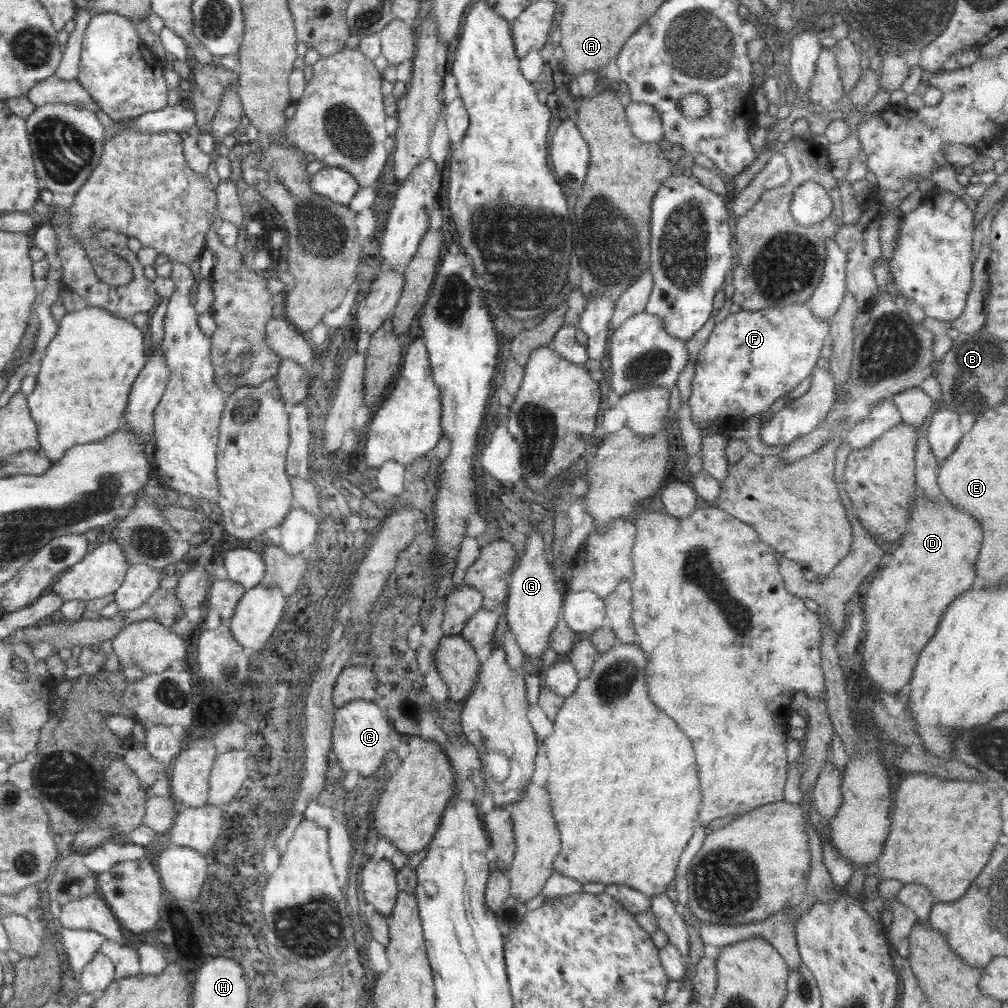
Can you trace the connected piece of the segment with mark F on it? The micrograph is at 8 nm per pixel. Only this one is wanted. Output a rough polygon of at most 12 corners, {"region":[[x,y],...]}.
{"region":[[807,303],[724,311],[696,356],[691,418],[730,432],[813,373]]}

